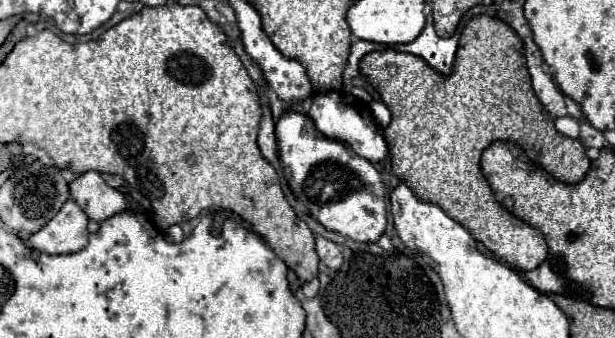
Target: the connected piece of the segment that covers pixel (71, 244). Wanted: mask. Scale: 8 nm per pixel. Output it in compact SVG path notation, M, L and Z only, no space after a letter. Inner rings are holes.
M67 199L59 213L41 231L33 235L19 235L27 243L27 247L49 255L75 253L81 251L89 241L87 223L89 217L83 213L83 209L73 199Z

